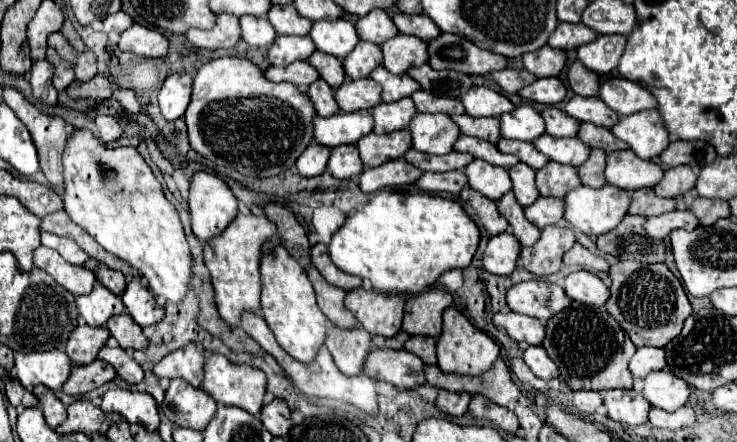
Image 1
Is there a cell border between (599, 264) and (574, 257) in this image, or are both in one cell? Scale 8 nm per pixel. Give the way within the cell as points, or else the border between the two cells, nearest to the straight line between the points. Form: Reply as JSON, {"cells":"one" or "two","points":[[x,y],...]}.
{"cells":"one","points":[[587,259]]}

